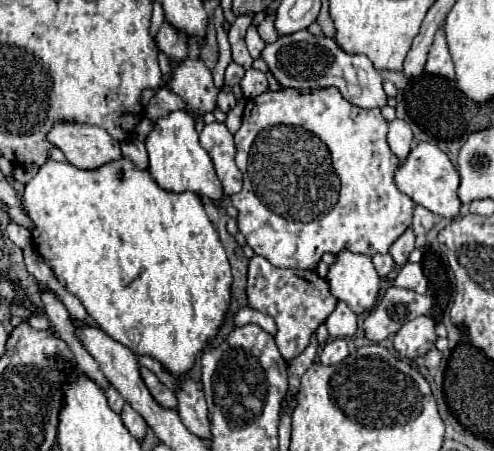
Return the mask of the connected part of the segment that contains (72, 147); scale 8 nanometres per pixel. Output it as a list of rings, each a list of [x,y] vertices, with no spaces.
[[[56,123],[48,133],[48,141],[62,149],[66,159],[78,169],[98,169],[122,157],[120,143],[102,127],[78,123]]]

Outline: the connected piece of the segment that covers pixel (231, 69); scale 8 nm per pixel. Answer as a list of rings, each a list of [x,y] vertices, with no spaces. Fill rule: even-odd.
[[[234,61],[226,67],[226,75],[224,75],[224,85],[228,85],[228,87],[234,87],[234,85],[238,85],[240,83],[240,79],[244,77],[244,67],[242,65],[236,65]]]

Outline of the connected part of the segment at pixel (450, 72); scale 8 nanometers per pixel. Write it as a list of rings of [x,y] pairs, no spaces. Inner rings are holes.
[[[440,29],[434,37],[434,43],[430,47],[428,61],[426,61],[426,73],[440,75],[440,77],[446,77],[446,79],[454,79],[454,65],[452,65],[450,53],[448,53],[444,29]]]

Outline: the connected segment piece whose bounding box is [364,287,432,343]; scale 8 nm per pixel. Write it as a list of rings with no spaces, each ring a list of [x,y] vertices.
[[[390,287],[366,317],[364,333],[370,341],[378,343],[394,335],[406,321],[428,315],[430,309],[432,309],[430,295],[420,295],[410,289]]]

